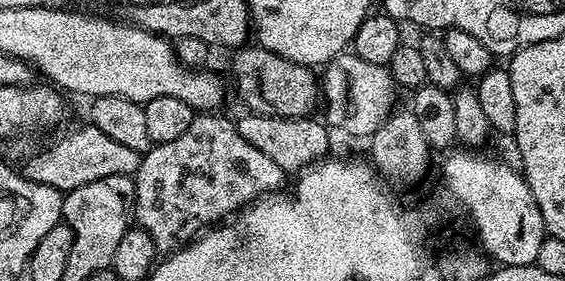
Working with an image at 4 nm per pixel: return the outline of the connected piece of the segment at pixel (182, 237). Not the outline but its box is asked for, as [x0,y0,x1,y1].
[133,112,285,252]

